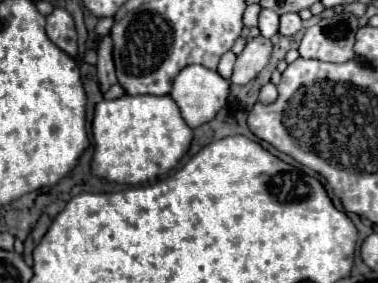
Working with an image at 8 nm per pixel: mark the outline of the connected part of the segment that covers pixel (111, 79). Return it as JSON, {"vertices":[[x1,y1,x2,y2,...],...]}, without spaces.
{"vertices":[[109,35,101,39,97,55,99,55,99,61,97,61,99,89,101,89,101,93,107,93,107,89,117,83,115,67,113,67,113,57,111,57,111,37]]}

